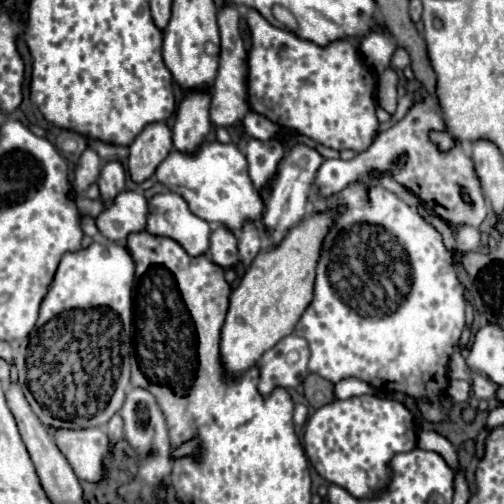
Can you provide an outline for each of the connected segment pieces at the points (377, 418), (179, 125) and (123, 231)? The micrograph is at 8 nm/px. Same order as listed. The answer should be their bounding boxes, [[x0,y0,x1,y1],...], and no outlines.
[[304,394,418,496],[172,92,210,152],[96,190,148,242]]

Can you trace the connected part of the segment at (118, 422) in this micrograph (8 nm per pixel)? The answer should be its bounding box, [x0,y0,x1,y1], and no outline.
[106,414,122,442]

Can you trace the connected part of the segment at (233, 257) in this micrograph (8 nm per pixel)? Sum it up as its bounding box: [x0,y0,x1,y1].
[210,228,238,270]

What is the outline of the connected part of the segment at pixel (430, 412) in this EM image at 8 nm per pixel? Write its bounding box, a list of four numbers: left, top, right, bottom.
[294,180,466,422]

